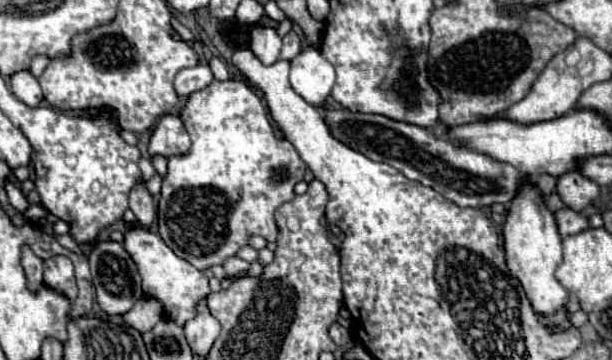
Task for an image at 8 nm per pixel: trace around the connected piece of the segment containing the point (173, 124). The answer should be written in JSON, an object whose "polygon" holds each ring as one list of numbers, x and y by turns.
{"polygon":[[163,115,151,135,149,141,149,155,163,155,173,157,179,153,187,153,191,147,191,139,177,115]]}

